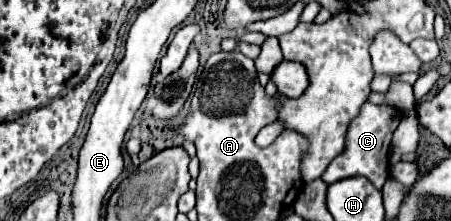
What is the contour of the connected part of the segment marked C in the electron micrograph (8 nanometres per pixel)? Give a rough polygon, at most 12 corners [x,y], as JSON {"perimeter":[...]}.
{"perimeter":[[367,101],[321,179],[363,175],[381,191],[401,113]]}

